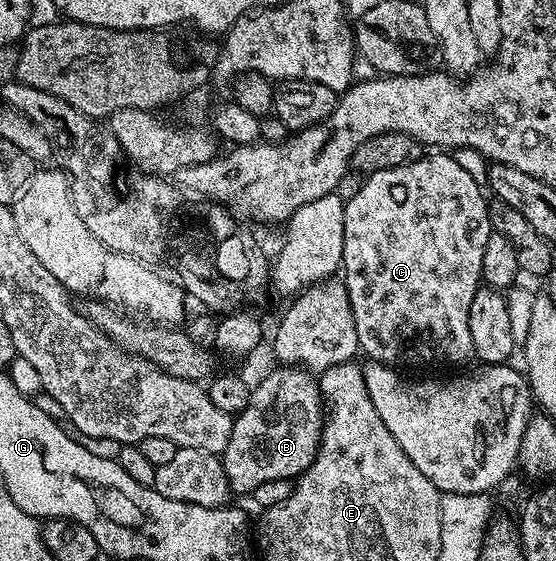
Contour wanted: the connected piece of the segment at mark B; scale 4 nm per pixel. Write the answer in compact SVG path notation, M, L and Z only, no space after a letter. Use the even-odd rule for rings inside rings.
M279 365L276 368L276 371L269 372L259 384L256 382L252 386L249 405L245 405L240 415L234 416L229 445L221 453L221 466L225 469L227 484L236 496L250 496L251 491L257 489L257 485L261 485L264 481L294 480L302 475L315 459L323 436L325 408L316 376L306 370L286 365Z

